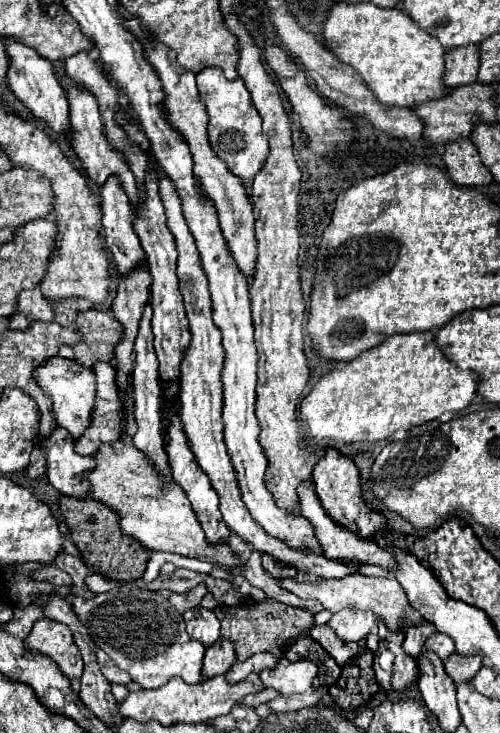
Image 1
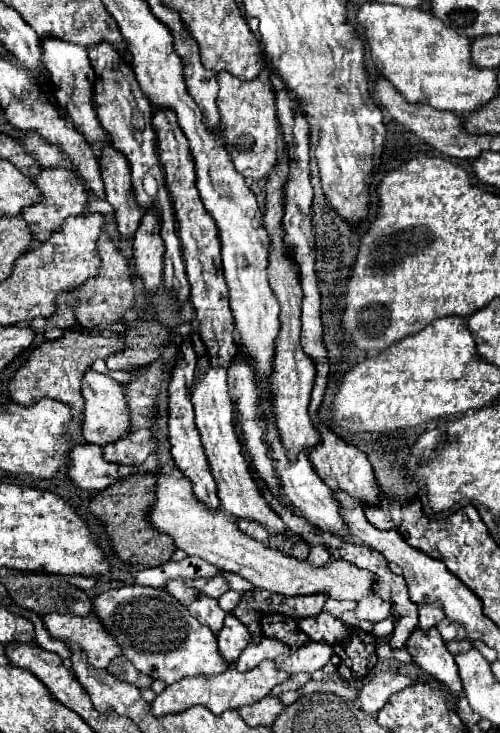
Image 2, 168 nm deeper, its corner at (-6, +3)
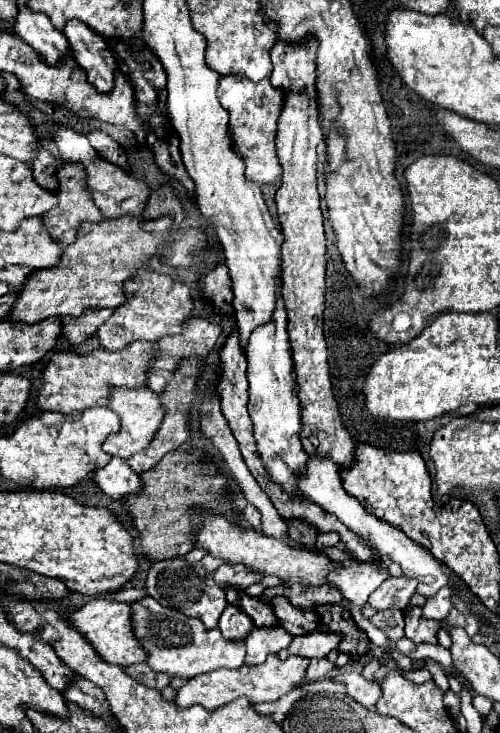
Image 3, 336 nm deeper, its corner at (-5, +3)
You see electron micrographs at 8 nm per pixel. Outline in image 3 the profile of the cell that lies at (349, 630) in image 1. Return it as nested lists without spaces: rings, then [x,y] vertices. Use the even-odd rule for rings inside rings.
[[[388,577],[368,599],[376,611],[384,609],[406,609],[410,597],[416,591],[418,581],[406,577]]]

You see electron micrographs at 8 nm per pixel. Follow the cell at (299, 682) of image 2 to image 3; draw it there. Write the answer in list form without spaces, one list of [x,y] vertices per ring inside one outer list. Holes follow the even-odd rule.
[[[312,659],[308,669],[306,669],[306,681],[316,681],[328,677],[328,673],[334,669],[334,663],[328,659]]]

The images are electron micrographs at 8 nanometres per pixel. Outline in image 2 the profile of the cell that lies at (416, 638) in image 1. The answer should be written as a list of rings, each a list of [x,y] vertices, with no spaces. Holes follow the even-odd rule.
[[[423,605],[423,607],[419,607],[419,627],[423,631],[437,625],[441,619],[445,619],[445,613],[443,613],[441,605]]]

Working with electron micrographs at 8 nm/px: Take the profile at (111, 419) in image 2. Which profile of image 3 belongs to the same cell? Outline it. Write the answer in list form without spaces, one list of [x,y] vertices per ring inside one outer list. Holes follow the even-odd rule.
[[[114,389],[114,393],[110,393],[110,397],[106,399],[106,407],[114,409],[114,413],[118,413],[120,431],[110,433],[110,437],[104,441],[102,449],[108,455],[116,455],[116,457],[122,457],[122,459],[142,451],[150,443],[154,433],[158,431],[158,425],[164,417],[162,409],[160,409],[158,395],[152,393],[150,389]]]

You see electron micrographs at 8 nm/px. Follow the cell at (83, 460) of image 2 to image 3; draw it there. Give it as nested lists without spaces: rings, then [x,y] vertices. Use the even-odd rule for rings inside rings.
[[[112,457],[108,465],[92,473],[94,483],[112,499],[122,499],[128,493],[138,493],[142,481],[140,475],[130,469],[120,457]]]

